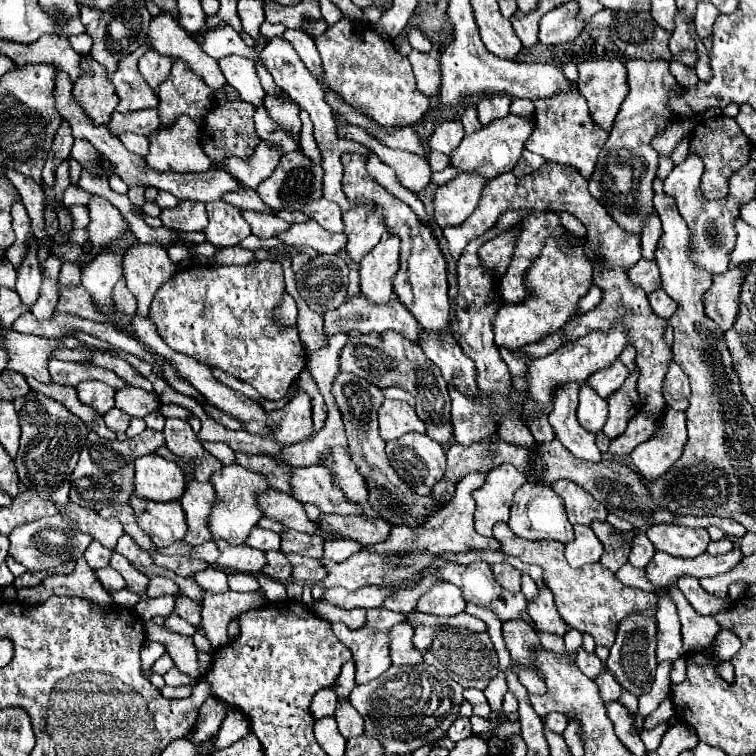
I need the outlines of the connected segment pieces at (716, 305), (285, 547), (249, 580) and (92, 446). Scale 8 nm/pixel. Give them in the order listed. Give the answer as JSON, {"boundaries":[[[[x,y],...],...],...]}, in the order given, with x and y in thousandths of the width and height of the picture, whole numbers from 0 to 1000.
{"boundaries":[[[[964,353],[962,361],[943,366],[943,377],[933,385],[933,417],[938,417],[938,422],[943,422],[954,435],[972,427],[983,366],[985,358],[980,353]]],[[[374,702],[372,705],[372,729],[377,734],[396,731],[403,737],[427,737],[427,710],[425,708],[406,708],[396,702]]],[[[306,758],[303,761],[303,779],[313,782],[313,784],[329,784],[329,782],[340,782],[343,771],[337,761],[324,761],[324,758]]],[[[192,567],[187,575],[176,578],[176,581],[165,581],[165,583],[155,583],[155,581],[136,581],[128,573],[118,573],[115,586],[104,602],[104,612],[94,628],[94,663],[107,668],[107,671],[118,671],[123,676],[136,673],[136,668],[149,668],[149,665],[168,665],[171,657],[176,655],[176,610],[181,604],[205,599],[208,591],[218,589],[218,578],[210,570],[202,567]]]]}

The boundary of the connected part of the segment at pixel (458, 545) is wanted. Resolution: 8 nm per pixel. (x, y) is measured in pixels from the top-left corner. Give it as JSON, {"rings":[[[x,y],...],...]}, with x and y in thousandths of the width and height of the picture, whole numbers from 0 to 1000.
{"rings":[[[620,626],[615,628],[607,642],[604,642],[604,657],[589,668],[578,681],[570,681],[567,687],[557,689],[552,697],[541,694],[525,694],[517,700],[517,708],[512,716],[499,718],[499,721],[485,721],[480,724],[483,729],[499,729],[501,734],[515,734],[515,731],[549,731],[549,729],[570,729],[570,731],[612,731],[612,729],[634,729],[634,726],[660,726],[660,718],[652,710],[636,710],[626,700],[626,676],[628,665],[623,660],[623,652],[634,647],[642,636],[642,626]]]}

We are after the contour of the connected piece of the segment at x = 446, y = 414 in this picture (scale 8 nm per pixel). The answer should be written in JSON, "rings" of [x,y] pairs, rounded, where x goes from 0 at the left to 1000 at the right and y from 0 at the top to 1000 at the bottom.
{"rings":[[[509,438],[509,440],[488,440],[488,443],[478,443],[470,448],[459,448],[456,459],[472,459],[470,470],[459,478],[459,491],[485,501],[488,507],[499,509],[501,515],[509,512],[530,512],[538,520],[544,520],[549,525],[549,544],[554,549],[554,554],[562,560],[565,565],[565,575],[583,586],[586,591],[594,586],[597,575],[599,575],[599,562],[597,562],[597,528],[594,528],[594,517],[591,517],[591,507],[583,499],[583,491],[578,491],[575,480],[570,480],[560,462],[536,448],[533,443],[525,443],[522,438]]]}

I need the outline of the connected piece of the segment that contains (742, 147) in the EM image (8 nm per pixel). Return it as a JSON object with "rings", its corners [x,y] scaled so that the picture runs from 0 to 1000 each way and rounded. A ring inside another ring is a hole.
{"rings":[[[943,155],[935,157],[919,168],[919,173],[914,176],[913,196],[922,208],[930,210],[933,226],[927,231],[927,253],[935,263],[956,263],[964,255],[964,234],[983,221],[991,213],[991,197],[993,189],[985,181],[985,176],[980,173],[980,168],[972,163],[971,156],[964,155]]]}

